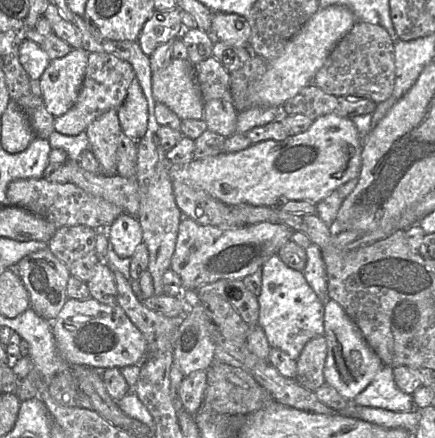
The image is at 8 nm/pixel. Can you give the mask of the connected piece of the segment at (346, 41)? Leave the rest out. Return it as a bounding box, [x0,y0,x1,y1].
[313,22,395,105]

